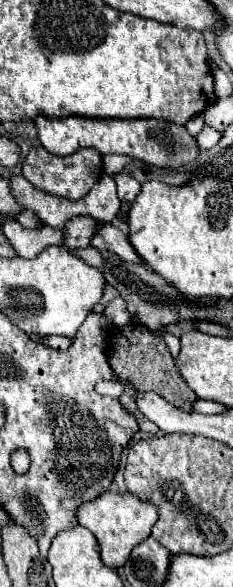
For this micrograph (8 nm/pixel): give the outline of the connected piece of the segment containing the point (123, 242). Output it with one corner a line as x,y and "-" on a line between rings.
103,222
103,226
99,228
99,234
95,234
91,246
97,248
97,250
113,252
113,254
117,254
121,260
125,260
129,264
145,266
143,258
139,258
139,254
135,252
135,248
127,240
127,236
121,230
117,230
113,224
109,224
109,222

